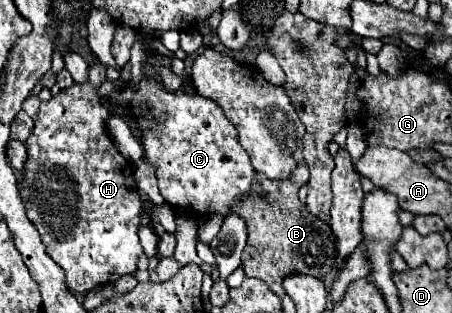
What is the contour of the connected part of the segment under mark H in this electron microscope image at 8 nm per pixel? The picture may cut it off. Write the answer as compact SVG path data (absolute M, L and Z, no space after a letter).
M93 62L85 82L73 82L49 102L41 102L41 108L33 118L35 126L31 136L25 140L27 162L21 172L23 178L17 184L21 200L25 202L27 218L33 222L33 226L37 226L41 242L45 242L45 250L49 250L53 262L65 270L65 282L75 292L87 292L97 284L109 282L111 276L115 282L125 274L133 274L137 270L137 260L143 254L137 236L141 228L143 202L131 174L131 162L123 158L107 132L111 108L99 94L105 74L107 68L101 62Z

